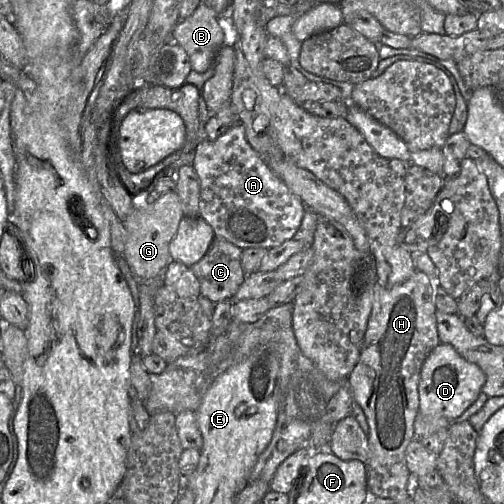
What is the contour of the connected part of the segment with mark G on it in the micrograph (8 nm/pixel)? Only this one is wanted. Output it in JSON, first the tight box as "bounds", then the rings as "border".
{"bounds":[123,191,184,281],"border":[[[173,191],[160,196],[151,203],[135,205],[123,221],[127,232],[124,255],[133,274],[139,280],[152,281],[172,260],[169,246],[184,216],[182,204],[176,191]]]}

